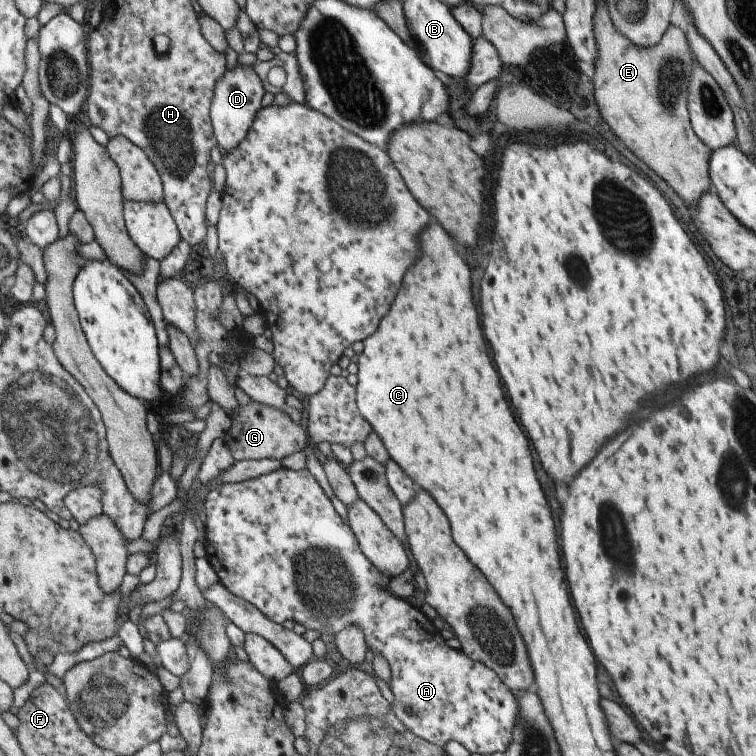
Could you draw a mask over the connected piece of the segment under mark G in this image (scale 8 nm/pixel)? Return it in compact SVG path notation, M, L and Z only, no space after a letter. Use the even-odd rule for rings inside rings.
M255 401L239 405L239 408L231 413L231 419L232 426L228 432L234 440L231 438L229 442L229 454L235 461L265 458L277 458L280 461L294 452L299 452L308 442L306 429L299 424L293 424L286 411L275 410Z

